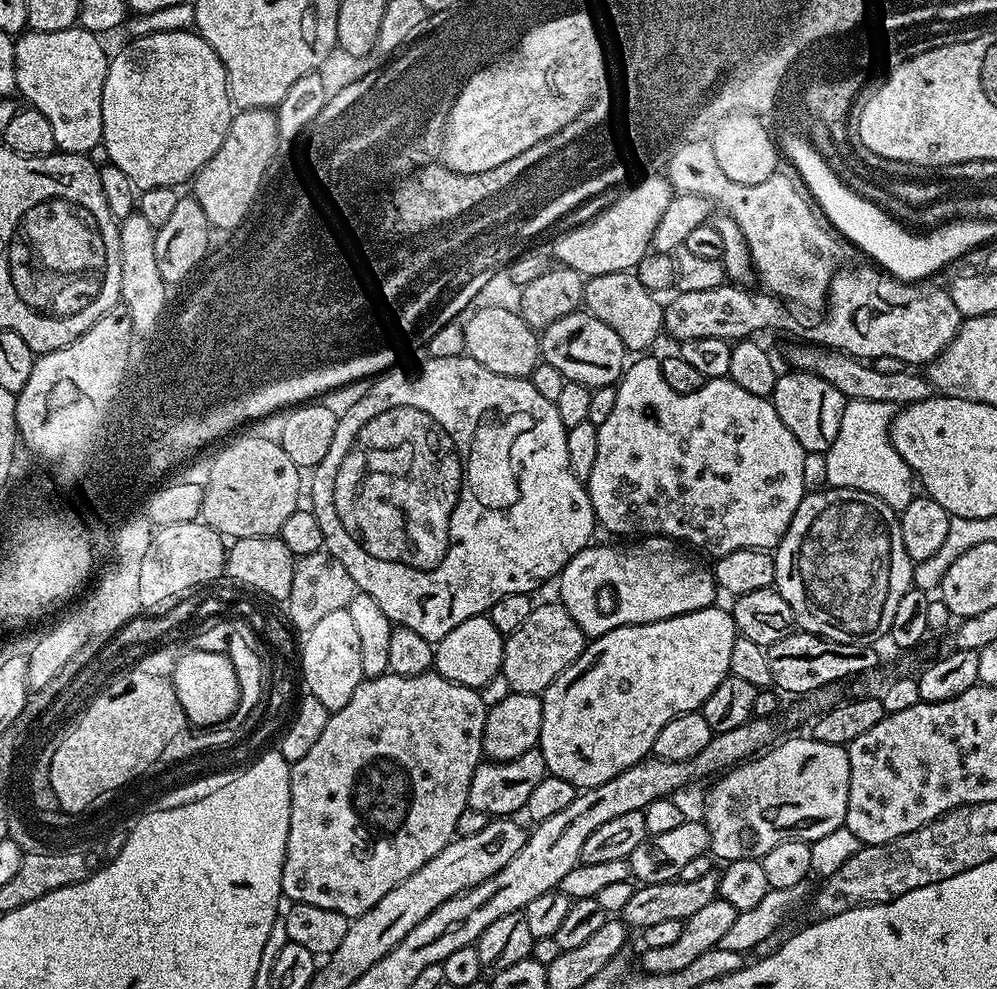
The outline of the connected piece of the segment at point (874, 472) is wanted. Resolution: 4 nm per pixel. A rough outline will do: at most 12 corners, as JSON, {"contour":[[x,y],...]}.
{"contour":[[848,400],[827,487],[900,513],[918,488],[888,428],[897,409]]}

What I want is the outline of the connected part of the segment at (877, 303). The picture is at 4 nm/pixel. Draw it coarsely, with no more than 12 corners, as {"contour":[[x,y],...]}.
{"contour":[[837,271],[812,327],[726,282],[663,305],[676,342],[784,330],[868,362],[931,363],[964,321],[947,289]]}

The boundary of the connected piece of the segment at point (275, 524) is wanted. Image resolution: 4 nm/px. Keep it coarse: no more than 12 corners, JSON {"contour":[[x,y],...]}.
{"contour":[[240,436],[208,468],[199,519],[232,540],[276,536],[301,469]]}

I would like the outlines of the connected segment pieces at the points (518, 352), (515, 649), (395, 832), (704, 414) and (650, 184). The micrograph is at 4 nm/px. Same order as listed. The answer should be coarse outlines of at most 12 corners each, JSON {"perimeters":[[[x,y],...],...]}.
{"perimeters":[[[480,308],[464,350],[510,378],[541,363],[537,329],[519,311]],[[537,603],[507,633],[512,692],[543,694],[584,652],[563,604]],[[360,681],[292,764],[280,891],[355,918],[456,836],[488,707]],[[644,354],[616,449],[601,529],[775,549],[806,453],[767,396],[690,394]],[[648,176],[556,240],[587,278],[635,269],[670,206]]]}

